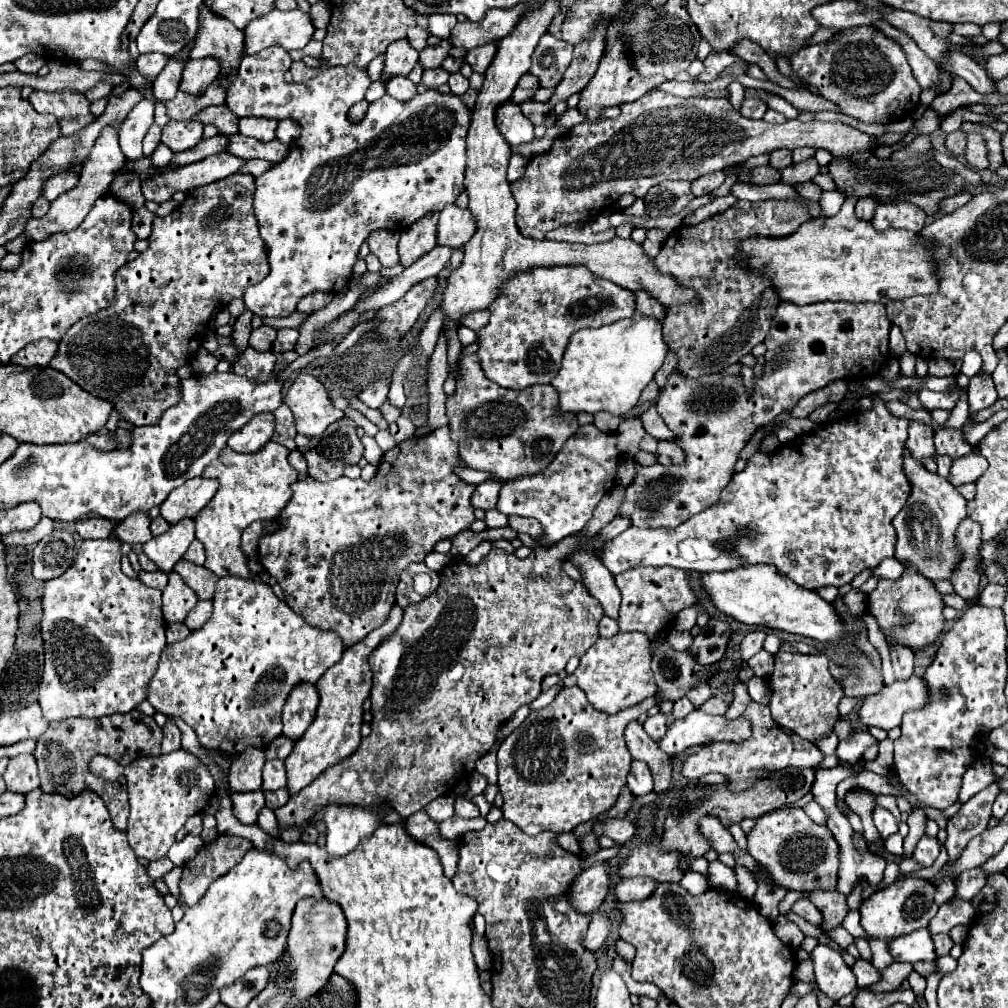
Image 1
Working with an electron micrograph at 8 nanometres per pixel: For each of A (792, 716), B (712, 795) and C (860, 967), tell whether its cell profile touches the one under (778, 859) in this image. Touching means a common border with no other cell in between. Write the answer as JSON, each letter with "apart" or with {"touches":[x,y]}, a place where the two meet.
{"A":"apart","B":{"touches":[772,810]},"C":"apart"}

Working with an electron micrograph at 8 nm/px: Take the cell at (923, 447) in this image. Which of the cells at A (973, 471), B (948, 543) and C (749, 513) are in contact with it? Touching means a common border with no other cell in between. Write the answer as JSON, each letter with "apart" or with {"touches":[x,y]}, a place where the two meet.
{"A":"apart","B":{"touches":[912,455]},"C":{"touches":[907,432]}}

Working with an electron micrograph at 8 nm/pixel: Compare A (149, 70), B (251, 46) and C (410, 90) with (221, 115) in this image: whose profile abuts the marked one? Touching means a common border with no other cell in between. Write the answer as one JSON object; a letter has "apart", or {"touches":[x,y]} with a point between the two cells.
{"A":"apart","B":"apart","C":"apart"}

